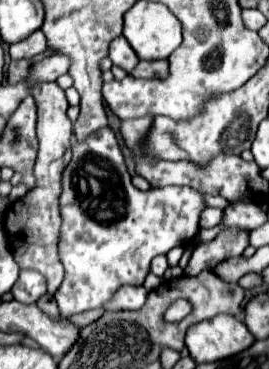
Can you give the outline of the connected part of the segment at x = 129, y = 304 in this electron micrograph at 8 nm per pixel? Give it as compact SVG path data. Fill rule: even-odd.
M123 286L103 306L103 310L139 310L145 304L147 294L149 292L143 286Z

